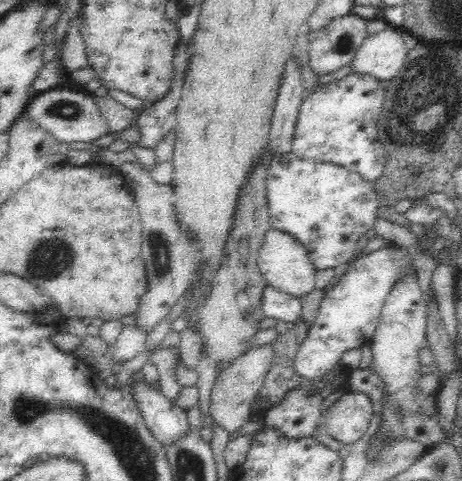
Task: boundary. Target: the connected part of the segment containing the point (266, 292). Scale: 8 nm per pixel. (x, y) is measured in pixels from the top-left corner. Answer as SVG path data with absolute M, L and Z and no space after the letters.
M267 286L263 290L261 304L265 318L278 319L285 323L296 323L301 319L300 299L273 287Z

